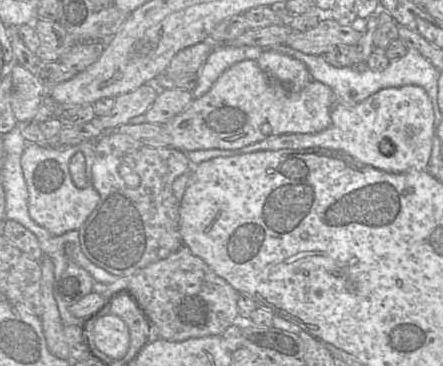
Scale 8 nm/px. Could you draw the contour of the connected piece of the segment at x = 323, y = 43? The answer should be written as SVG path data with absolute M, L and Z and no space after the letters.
M324 16L317 26L310 30L293 32L286 41L285 45L308 55L322 55L337 45L356 45L362 33L355 30L350 25L341 25L334 19Z

